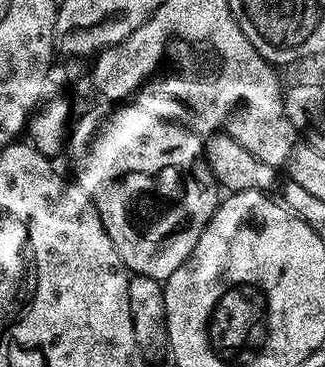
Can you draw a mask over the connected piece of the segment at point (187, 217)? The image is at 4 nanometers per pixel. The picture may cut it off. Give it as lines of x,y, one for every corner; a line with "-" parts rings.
115,105
112,107
115,107
112,111
107,111
104,115
97,116
96,119
91,115
81,116
79,124
76,127
74,124
70,128
69,142
65,147
65,155
71,158
72,172
70,171
70,174
73,176
73,181
77,185
81,185
81,189
85,189
85,193
89,193
89,201
93,201
93,205
101,217
101,225
105,225
105,233
109,233
109,241
113,241
113,249
117,249
117,257
121,257
128,272
131,275
144,275
165,281
173,273
177,273
177,269
181,269
181,265
185,265
185,261
193,253
201,233
209,225
213,213
219,208
221,188
215,182
213,173
203,156
204,140
195,132
190,131
188,127
182,127
179,123
170,123
167,119
157,117
153,113
149,113
149,109
141,109
134,105

